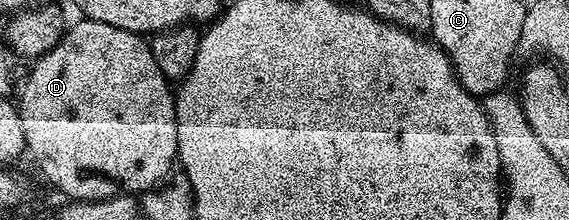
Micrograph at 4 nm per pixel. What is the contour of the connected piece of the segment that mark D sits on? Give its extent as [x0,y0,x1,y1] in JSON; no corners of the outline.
[17,18,179,201]

